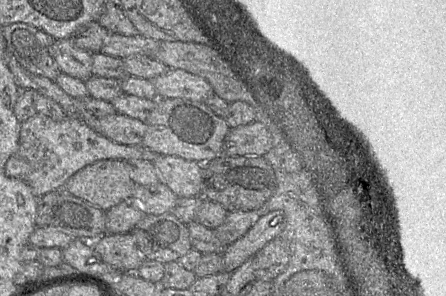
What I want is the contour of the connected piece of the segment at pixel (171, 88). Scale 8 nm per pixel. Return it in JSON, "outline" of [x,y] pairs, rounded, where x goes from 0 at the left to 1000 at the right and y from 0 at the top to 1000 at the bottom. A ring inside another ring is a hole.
{"outline":[[[379,233],[372,247],[343,267],[352,331],[406,331],[457,345],[478,301],[453,260],[408,233]]]}

